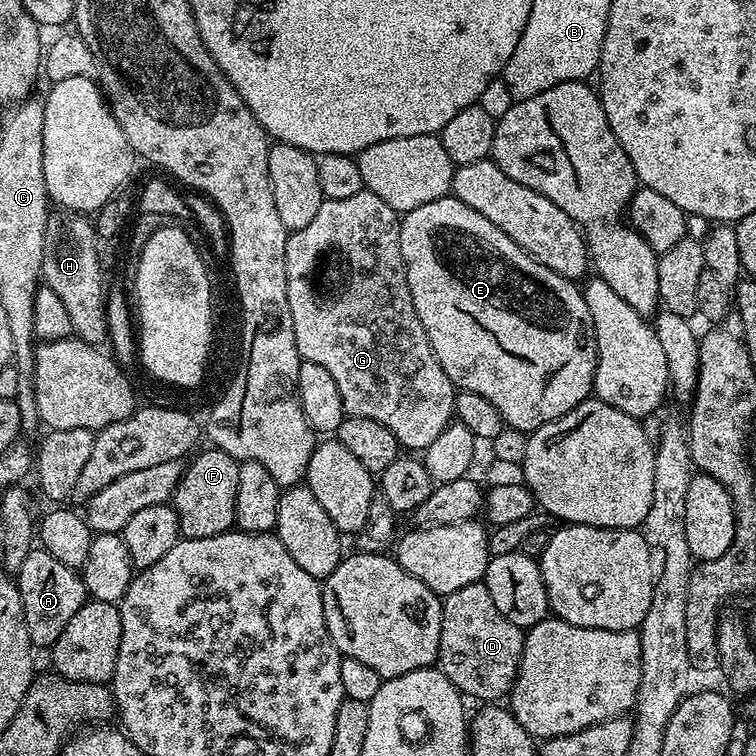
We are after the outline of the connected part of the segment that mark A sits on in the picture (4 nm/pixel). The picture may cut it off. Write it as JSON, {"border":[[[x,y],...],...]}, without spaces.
{"border":[[[36,546],[30,554],[26,554],[26,562],[22,562],[14,579],[20,590],[30,642],[37,649],[51,649],[52,644],[58,642],[58,634],[66,630],[66,622],[70,622],[70,618],[74,618],[85,600],[89,599],[81,573],[70,566],[62,566],[58,558],[53,558],[51,554],[46,554],[44,548]]]}

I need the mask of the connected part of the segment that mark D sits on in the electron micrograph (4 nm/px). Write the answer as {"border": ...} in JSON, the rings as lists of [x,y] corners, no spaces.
{"border":[[[481,582],[462,586],[462,590],[454,590],[454,594],[442,600],[442,634],[440,635],[440,655],[438,667],[440,671],[454,682],[454,686],[465,697],[480,700],[479,702],[500,702],[511,693],[512,683],[520,669],[520,659],[524,649],[525,629],[514,626],[510,618],[506,618],[494,606],[494,598],[490,598],[490,590]]]}

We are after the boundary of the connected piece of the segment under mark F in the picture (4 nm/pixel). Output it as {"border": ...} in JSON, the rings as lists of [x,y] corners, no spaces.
{"border":[[[208,446],[205,452],[199,452],[187,461],[174,497],[174,507],[180,519],[180,534],[185,540],[214,538],[229,531],[236,522],[238,470],[241,461],[215,446]]]}

